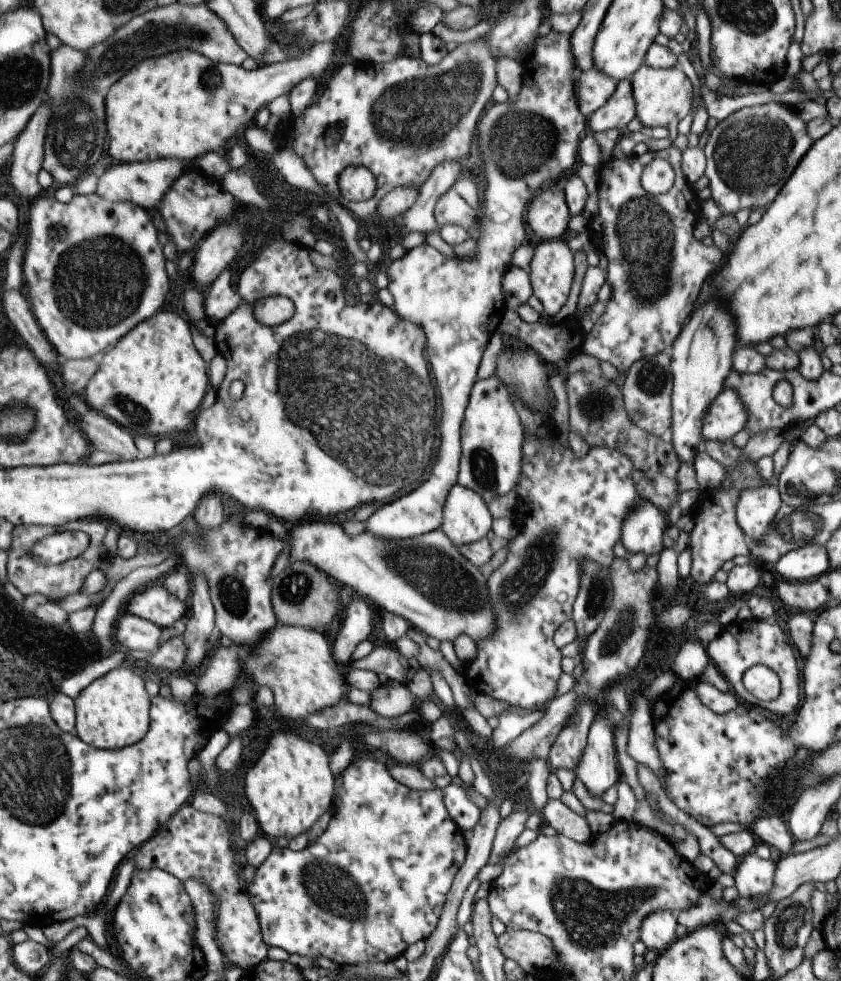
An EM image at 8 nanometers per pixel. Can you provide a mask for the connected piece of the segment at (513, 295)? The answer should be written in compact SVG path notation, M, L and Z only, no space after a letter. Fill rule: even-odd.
M509 265L501 278L504 290L504 301L507 310L516 311L517 307L525 305L532 294L528 273L523 269Z

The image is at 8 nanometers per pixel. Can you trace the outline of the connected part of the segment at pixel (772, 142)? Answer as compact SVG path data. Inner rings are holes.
M765 103L760 105L755 105L752 107L743 107L739 110L732 112L722 121L719 121L714 129L708 134L705 146L703 148L703 154L705 157L705 168L704 175L707 177L710 197L713 199L715 206L720 210L721 213L734 214L737 210L741 210L745 208L745 210L753 210L757 209L762 211L768 204L777 196L777 192L779 192L779 188L785 184L785 180L791 176L791 172L793 172L793 168L797 166L797 162L799 162L799 158L809 150L809 146L811 146L811 140L807 136L805 130L805 123L798 117L797 111L791 106L784 105L781 103Z

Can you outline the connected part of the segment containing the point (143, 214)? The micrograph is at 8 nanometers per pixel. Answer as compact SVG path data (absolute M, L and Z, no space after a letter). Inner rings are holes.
M46 191L45 194L32 200L30 213L28 217L27 228L27 244L23 256L23 282L27 286L27 297L29 302L33 304L32 311L37 316L40 327L45 331L48 339L61 356L67 360L81 360L99 357L105 352L113 348L125 334L129 334L135 326L139 326L141 322L149 320L161 310L161 306L165 304L165 296L171 288L169 284L169 274L167 274L167 260L163 254L163 248L159 244L159 230L155 228L151 216L147 214L145 207L133 204L132 202L113 202L105 200L99 196L99 193L90 193L88 195L74 195L68 203L61 203L55 200L51 191ZM62 224L67 229L67 236L61 240L55 240L51 236L51 228Z

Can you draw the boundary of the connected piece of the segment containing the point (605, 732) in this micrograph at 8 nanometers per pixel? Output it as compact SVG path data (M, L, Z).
M603 709L599 710L597 715L602 718L593 721L588 728L585 746L574 768L575 778L586 786L592 797L599 798L617 780L613 725L604 714Z

